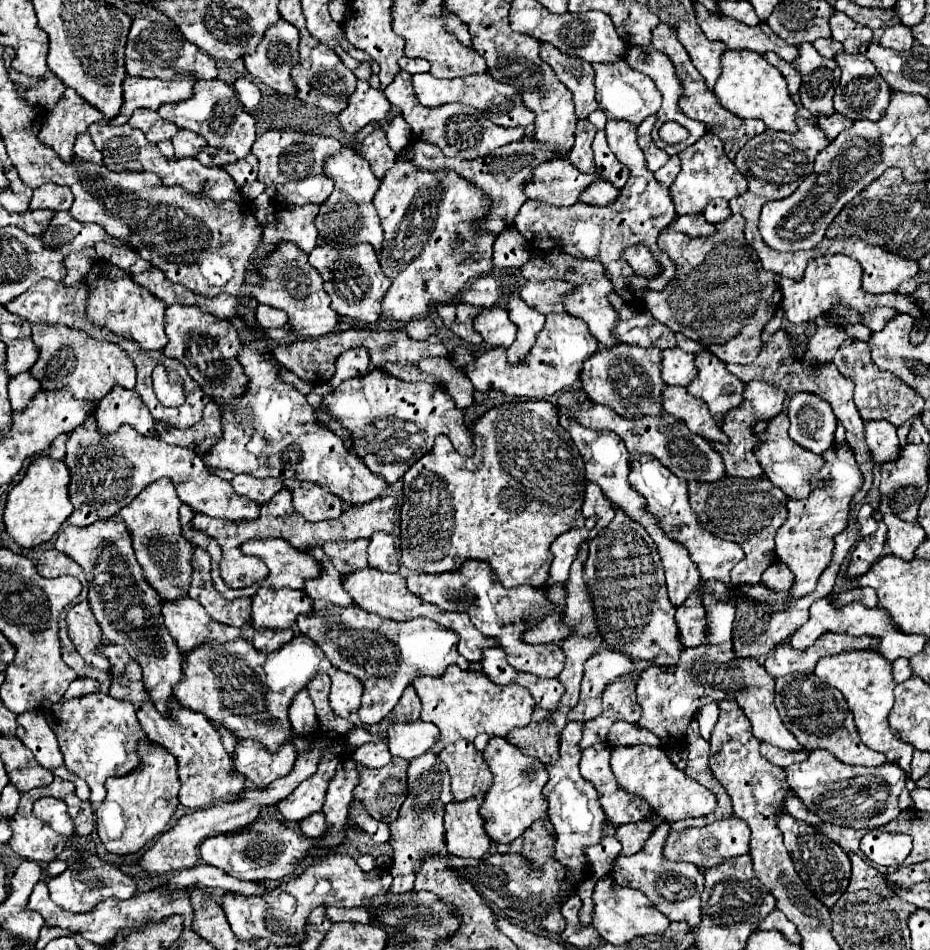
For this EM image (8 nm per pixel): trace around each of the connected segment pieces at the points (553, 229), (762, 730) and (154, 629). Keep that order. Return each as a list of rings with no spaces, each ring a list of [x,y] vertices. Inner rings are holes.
[[[609,120],[605,126],[607,142],[613,154],[621,164],[629,168],[629,180],[625,188],[621,188],[617,200],[607,206],[593,206],[585,202],[577,202],[569,208],[561,206],[547,206],[537,200],[527,200],[519,214],[515,216],[515,228],[539,250],[549,250],[551,248],[551,238],[561,242],[563,252],[575,256],[575,258],[587,258],[587,260],[599,260],[605,270],[609,272],[613,280],[615,292],[625,300],[625,302],[641,302],[641,290],[651,288],[651,290],[663,290],[665,284],[671,280],[675,272],[675,264],[669,260],[665,252],[659,250],[657,246],[657,236],[659,232],[677,218],[677,212],[673,208],[673,200],[669,196],[669,188],[661,188],[657,184],[653,172],[645,166],[645,158],[641,148],[637,146],[637,126],[621,120]],[[635,244],[643,244],[653,252],[653,258],[661,264],[661,276],[637,276],[633,268],[629,268],[629,262],[623,258],[625,248],[631,248]]]
[[[705,596],[705,610],[709,618],[709,634],[707,644],[701,648],[683,648],[683,654],[679,658],[679,664],[675,670],[671,668],[657,668],[649,666],[641,672],[637,680],[637,702],[643,708],[641,720],[637,726],[647,728],[661,740],[663,750],[675,750],[685,746],[687,738],[687,726],[689,720],[693,720],[695,712],[713,700],[725,700],[733,698],[753,726],[753,736],[761,742],[773,744],[777,748],[785,748],[789,752],[801,750],[803,746],[791,736],[791,732],[783,726],[779,712],[775,708],[775,682],[765,672],[757,660],[751,658],[737,658],[733,654],[733,642],[731,642],[731,626],[735,620],[735,604],[733,602],[721,602],[713,596]]]
[[[113,518],[93,522],[91,526],[67,526],[59,532],[55,548],[71,556],[83,570],[89,582],[89,604],[103,630],[103,638],[123,646],[143,670],[143,684],[153,706],[167,716],[173,688],[183,680],[183,656],[175,646],[173,636],[161,620],[161,598],[143,578],[143,570],[135,560],[131,536],[125,522]]]

